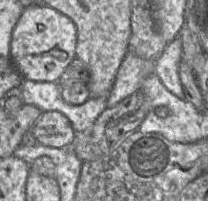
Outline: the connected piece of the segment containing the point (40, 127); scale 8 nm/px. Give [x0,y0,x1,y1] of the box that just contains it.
[30,111,75,148]

